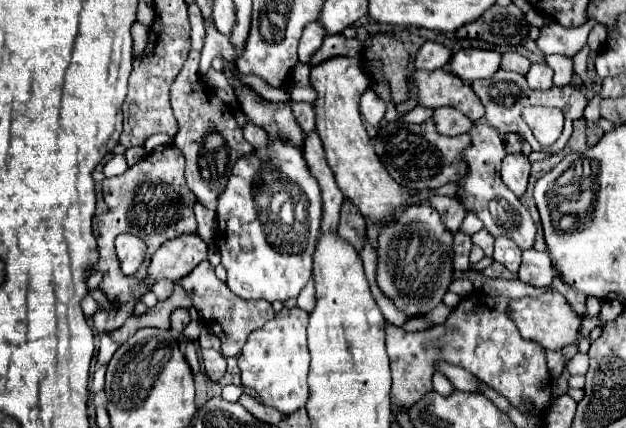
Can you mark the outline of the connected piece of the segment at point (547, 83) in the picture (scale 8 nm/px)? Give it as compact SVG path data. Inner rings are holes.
M531 64L525 78L533 90L547 90L553 86L553 70L547 64Z

